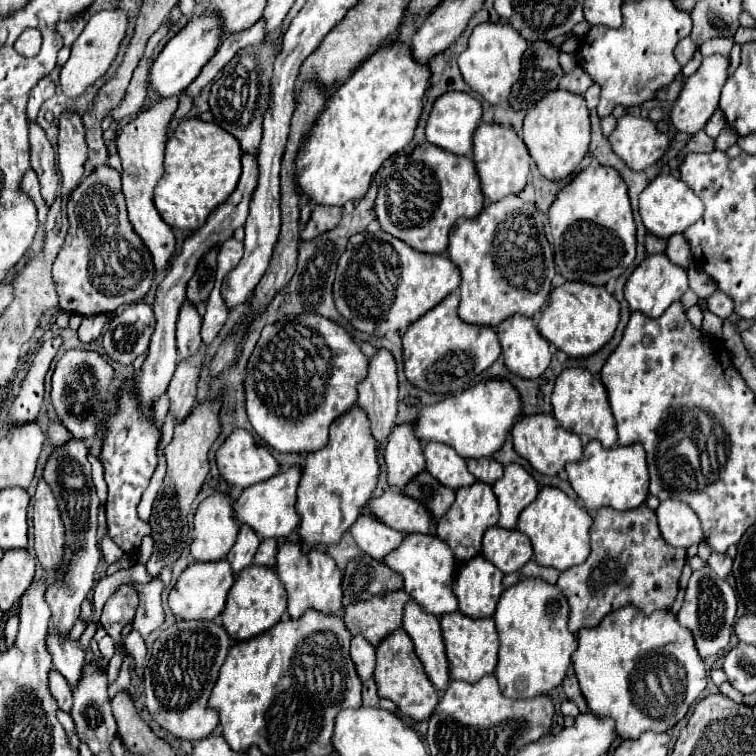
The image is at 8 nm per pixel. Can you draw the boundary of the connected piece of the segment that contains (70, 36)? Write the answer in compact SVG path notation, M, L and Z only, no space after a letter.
M79 17L78 20L76 20L76 26L75 22L61 21L57 23L55 29L62 35L64 45L70 47L81 34L85 25L86 21L84 18Z

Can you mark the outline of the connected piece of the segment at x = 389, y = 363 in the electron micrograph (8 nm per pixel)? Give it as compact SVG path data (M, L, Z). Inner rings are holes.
M379 349L377 355L369 361L369 373L359 383L359 401L357 405L367 413L371 421L371 435L375 437L377 449L387 445L387 437L397 423L397 367L395 359L387 349Z

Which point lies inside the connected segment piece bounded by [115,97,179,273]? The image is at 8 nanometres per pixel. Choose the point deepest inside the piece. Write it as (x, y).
(141, 143)

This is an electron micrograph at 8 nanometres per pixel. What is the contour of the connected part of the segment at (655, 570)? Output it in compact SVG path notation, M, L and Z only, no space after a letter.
M645 503L631 511L615 511L611 507L599 509L591 527L591 553L587 561L563 571L557 579L559 591L569 601L569 621L567 621L569 631L575 635L581 627L595 627L607 613L625 605L635 605L645 615L651 615L657 609L669 609L679 591L677 583L685 567L685 559L687 551L683 547L671 547L663 541L657 517Z

